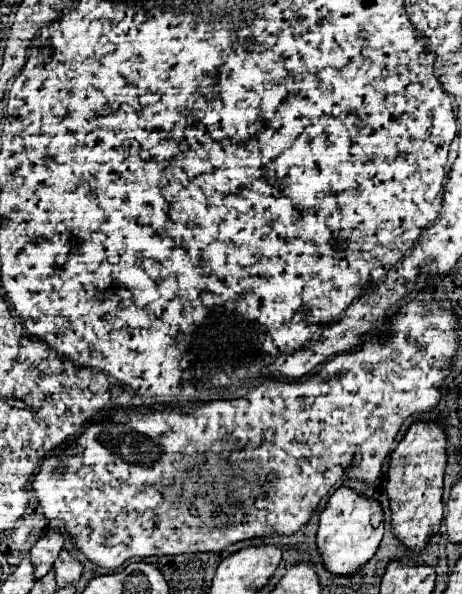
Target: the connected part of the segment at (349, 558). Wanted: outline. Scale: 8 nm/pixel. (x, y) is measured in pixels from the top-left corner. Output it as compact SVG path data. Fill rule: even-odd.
M341 486L329 498L327 508L321 512L317 532L317 550L323 558L325 570L335 576L353 576L373 558L381 538L383 538L383 510L379 502L363 498L355 490Z

